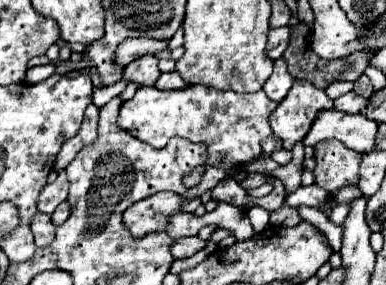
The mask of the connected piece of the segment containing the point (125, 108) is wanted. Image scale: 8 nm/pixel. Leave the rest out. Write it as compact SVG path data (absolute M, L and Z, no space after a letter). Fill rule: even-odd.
M196 84L180 90L140 86L134 98L122 104L118 126L154 148L164 148L172 136L206 144L207 164L232 174L262 154L260 142L272 136L268 116L274 108L276 104L262 90L256 94L238 94Z

